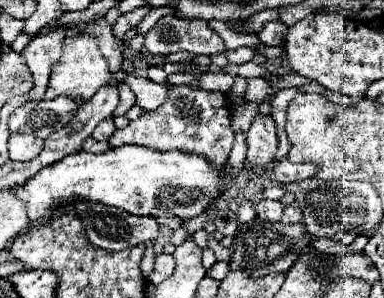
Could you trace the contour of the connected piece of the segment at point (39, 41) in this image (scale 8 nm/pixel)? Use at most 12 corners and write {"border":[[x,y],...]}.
{"border":[[64,29],[34,37],[22,55],[34,77],[28,101],[44,99]]}

